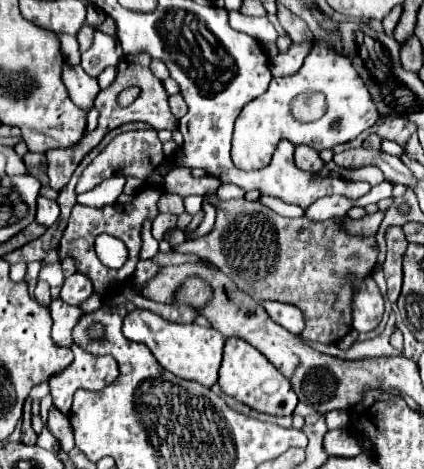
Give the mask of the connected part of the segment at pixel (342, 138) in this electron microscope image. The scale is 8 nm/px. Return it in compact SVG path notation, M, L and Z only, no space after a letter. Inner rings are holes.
M315 41L303 67L295 75L273 79L267 93L243 107L235 121L231 157L241 169L261 169L271 161L271 155L281 139L289 139L295 145L311 145L313 149L323 151L355 139L359 133L375 125L377 119L379 115L375 113L371 95L365 83L351 69L351 61L331 51L323 41ZM305 91L319 91L327 99L327 113L313 123L299 123L289 109L289 103L297 97L297 93Z

